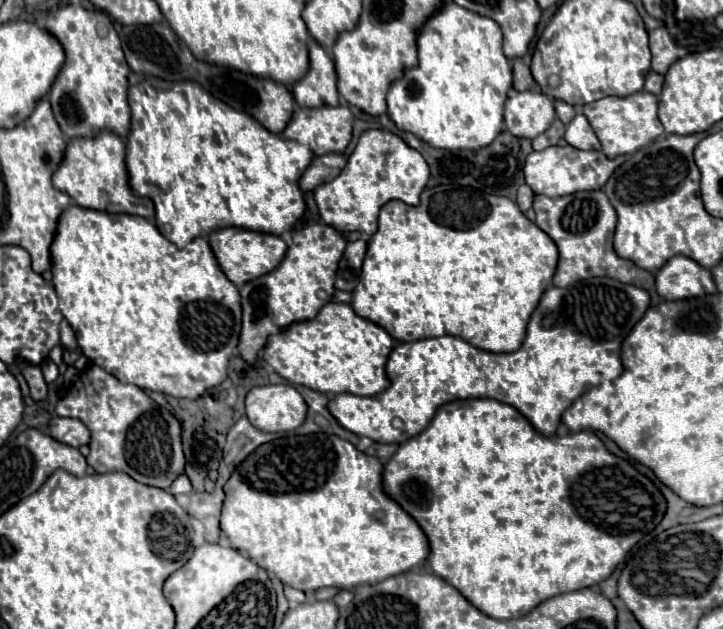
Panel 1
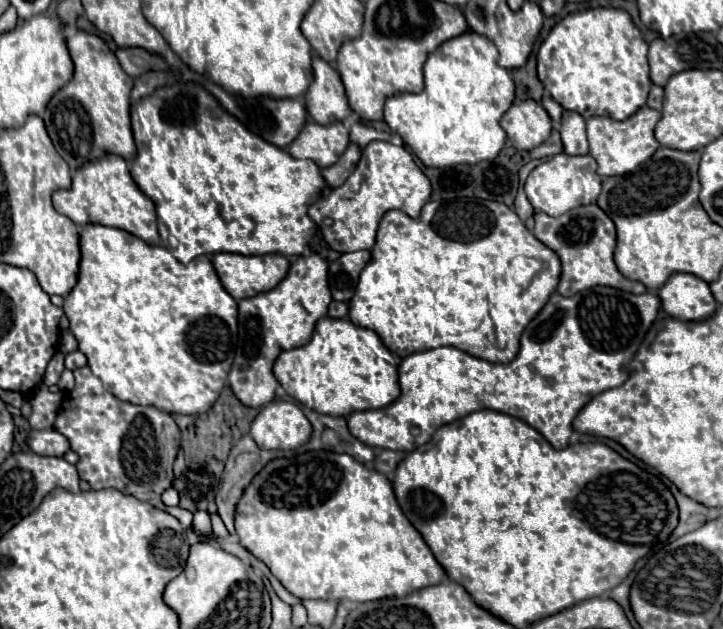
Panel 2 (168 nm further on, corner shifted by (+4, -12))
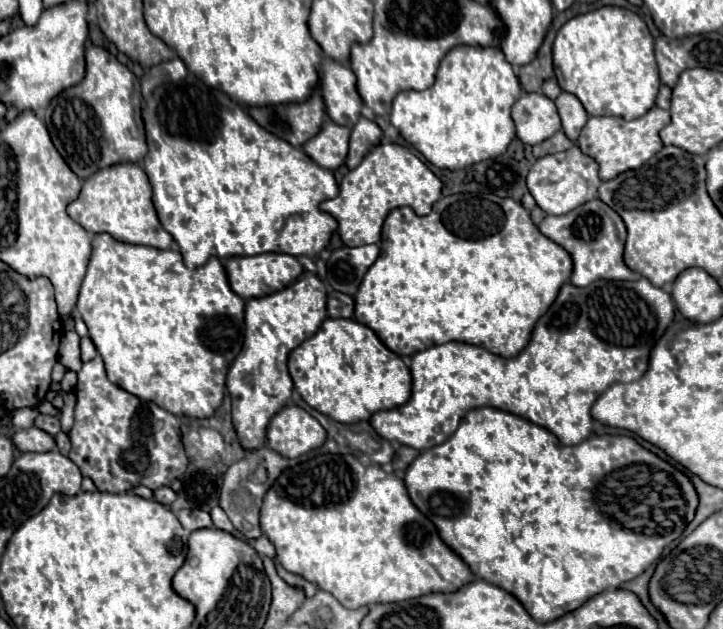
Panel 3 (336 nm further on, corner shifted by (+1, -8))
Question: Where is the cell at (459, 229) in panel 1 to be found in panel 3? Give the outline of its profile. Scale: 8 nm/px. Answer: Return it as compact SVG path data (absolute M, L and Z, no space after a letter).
M496 194L442 196L428 216L418 216L408 206L388 214L382 228L380 256L368 268L354 298L354 318L372 328L400 356L412 356L434 344L458 340L482 346L496 356L512 358L528 344L536 320L550 308L570 274L570 254L542 236L520 202Z

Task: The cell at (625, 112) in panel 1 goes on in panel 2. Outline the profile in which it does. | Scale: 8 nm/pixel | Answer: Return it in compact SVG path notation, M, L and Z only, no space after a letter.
M643 106L639 112L635 112L631 118L619 122L607 116L593 116L587 120L587 140L589 140L589 154L597 160L599 176L621 176L631 170L635 170L641 162L649 160L655 150L659 148L659 142L653 136L655 124L659 122L661 112Z

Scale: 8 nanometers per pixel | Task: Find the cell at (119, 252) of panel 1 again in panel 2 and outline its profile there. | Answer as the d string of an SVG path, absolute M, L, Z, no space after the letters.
M87 224L81 230L81 264L79 264L79 282L77 286L65 296L63 310L71 322L71 332L75 334L79 342L79 350L87 356L89 368L101 382L105 384L107 390L115 390L115 396L119 400L131 402L131 404L141 404L141 406L155 406L159 410L165 410L169 414L201 414L207 412L219 398L225 378L231 370L233 358L235 358L235 348L237 348L237 302L227 294L227 290L221 286L219 276L209 260L209 256L199 256L189 264L181 264L177 258L167 248L161 246L147 246L143 240L135 238L129 232L117 230L117 228L107 228L99 224Z

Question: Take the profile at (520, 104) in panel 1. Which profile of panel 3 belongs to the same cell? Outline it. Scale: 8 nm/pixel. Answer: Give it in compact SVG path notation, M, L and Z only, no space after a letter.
M536 92L524 94L516 100L512 106L512 120L516 124L516 136L530 146L540 144L562 128L554 102Z

